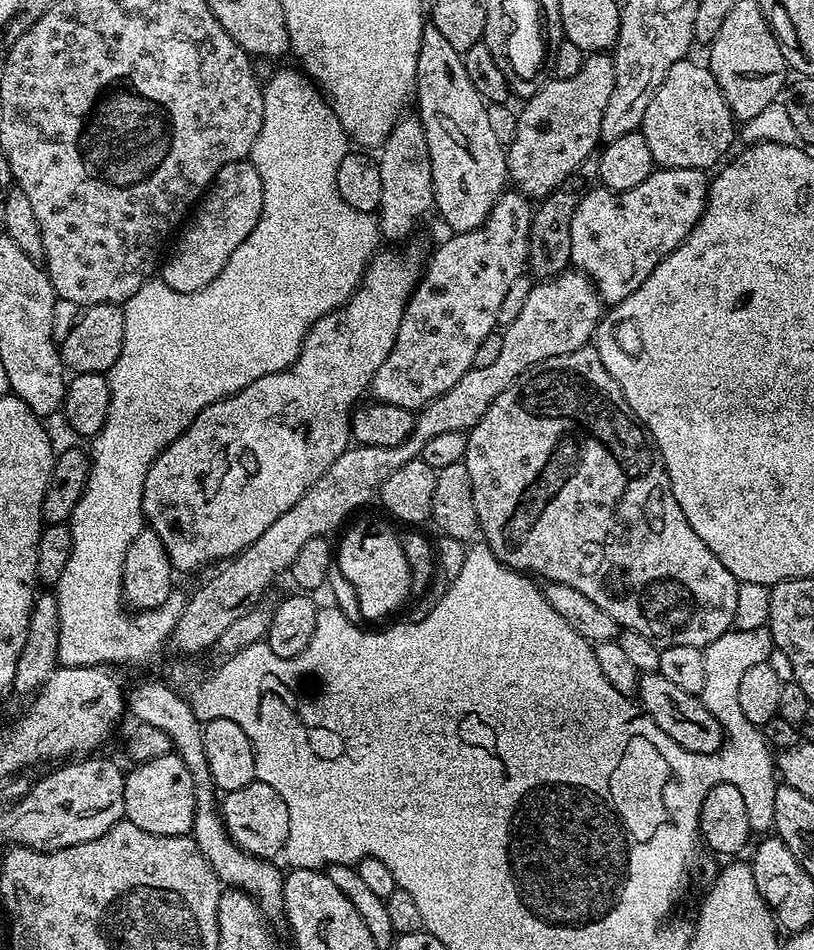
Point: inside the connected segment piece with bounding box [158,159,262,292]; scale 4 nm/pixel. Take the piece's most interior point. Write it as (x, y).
(222, 219)

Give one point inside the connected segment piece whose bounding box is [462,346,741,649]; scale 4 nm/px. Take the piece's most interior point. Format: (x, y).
(567, 483)

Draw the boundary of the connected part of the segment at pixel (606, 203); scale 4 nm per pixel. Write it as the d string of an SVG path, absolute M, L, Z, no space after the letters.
M660 168L653 170L646 182L638 182L625 192L611 192L603 186L593 187L580 197L578 210L574 210L574 222L570 222L571 267L583 272L595 286L605 305L611 306L630 298L650 274L671 252L684 242L702 218L708 205L710 176L703 168Z

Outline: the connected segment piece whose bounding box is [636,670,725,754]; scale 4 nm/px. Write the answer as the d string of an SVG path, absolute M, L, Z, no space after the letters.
M660 671L641 673L636 696L642 710L655 722L655 725L664 734L670 735L670 738L688 753L716 753L724 744L721 724L704 706L700 697L680 689L674 682L668 681Z

